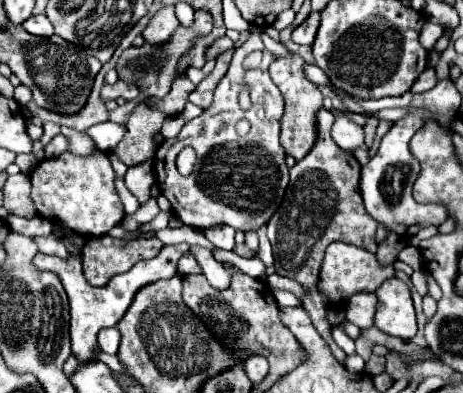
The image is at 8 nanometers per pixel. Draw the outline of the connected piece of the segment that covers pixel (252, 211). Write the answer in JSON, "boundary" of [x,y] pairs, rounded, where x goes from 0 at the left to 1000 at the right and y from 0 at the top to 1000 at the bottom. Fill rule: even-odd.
{"boundary":[[[544,64],[536,99],[505,130],[497,176],[462,232],[458,272],[445,277],[432,298],[406,308],[380,349],[354,354],[354,364],[337,379],[337,466],[346,491],[359,496],[371,517],[376,547],[397,573],[423,583],[497,573],[518,588],[553,588],[562,573],[579,567],[609,517],[613,486],[622,476],[622,425],[613,410],[618,389],[600,364],[613,252],[579,191],[579,165],[592,155],[592,140],[570,125],[562,99],[566,84],[570,69]],[[544,130],[566,130],[570,145],[557,170],[536,176],[527,150]],[[527,221],[540,232],[540,277],[523,277],[514,267],[514,247]],[[518,308],[540,313],[536,338],[518,338],[510,328],[510,313]],[[402,369],[423,379],[428,420],[406,450],[393,450],[380,430],[380,394]]]}

